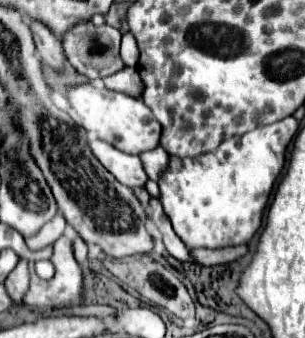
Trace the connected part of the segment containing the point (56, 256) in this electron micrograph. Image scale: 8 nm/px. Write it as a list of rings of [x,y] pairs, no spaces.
[[[68,231],[54,243],[54,253],[50,261],[56,267],[56,275],[48,281],[40,279],[30,267],[30,289],[24,297],[26,305],[34,307],[56,307],[56,305],[78,305],[82,301],[82,271],[72,253],[74,231]]]

